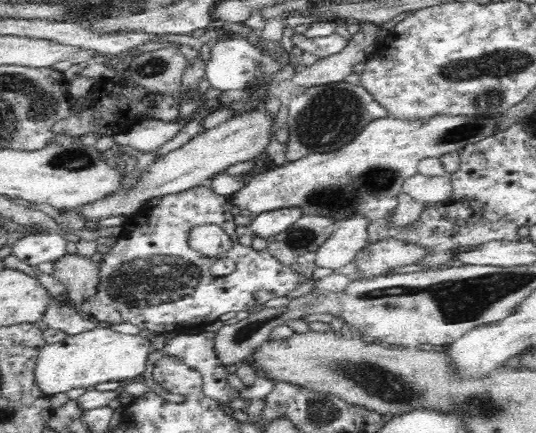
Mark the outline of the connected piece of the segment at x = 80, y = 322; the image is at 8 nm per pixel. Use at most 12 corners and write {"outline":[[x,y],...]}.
{"outline":[[59,298],[43,321],[68,337],[94,329],[96,320]]}

